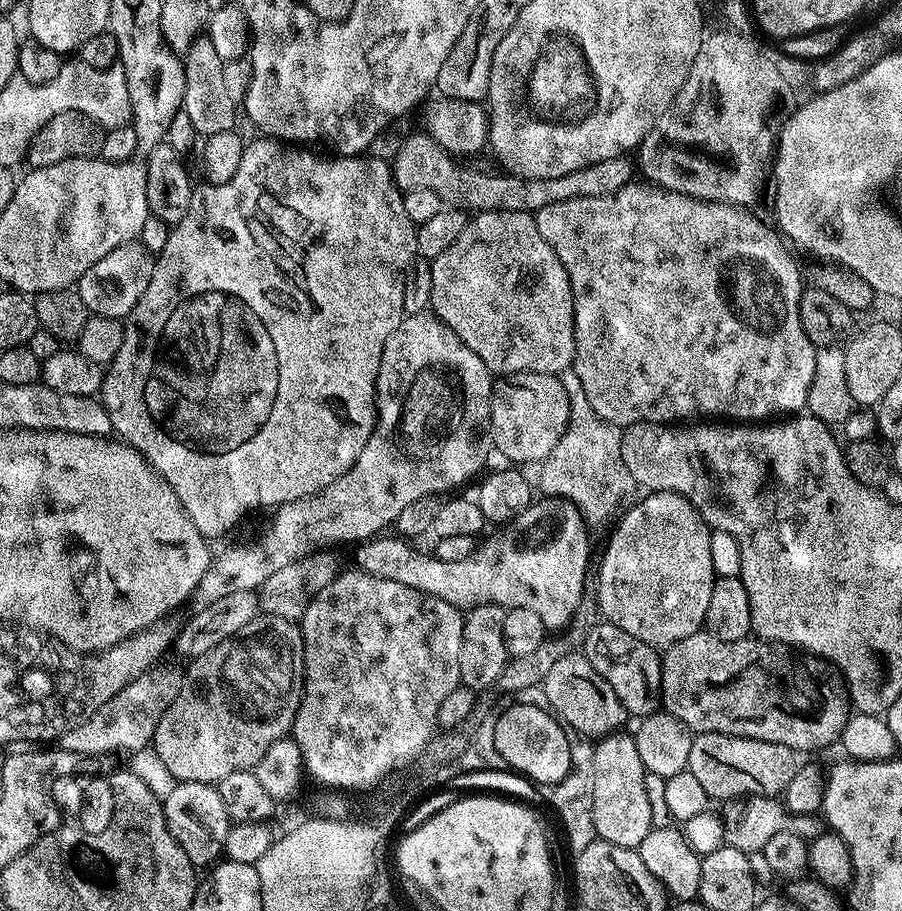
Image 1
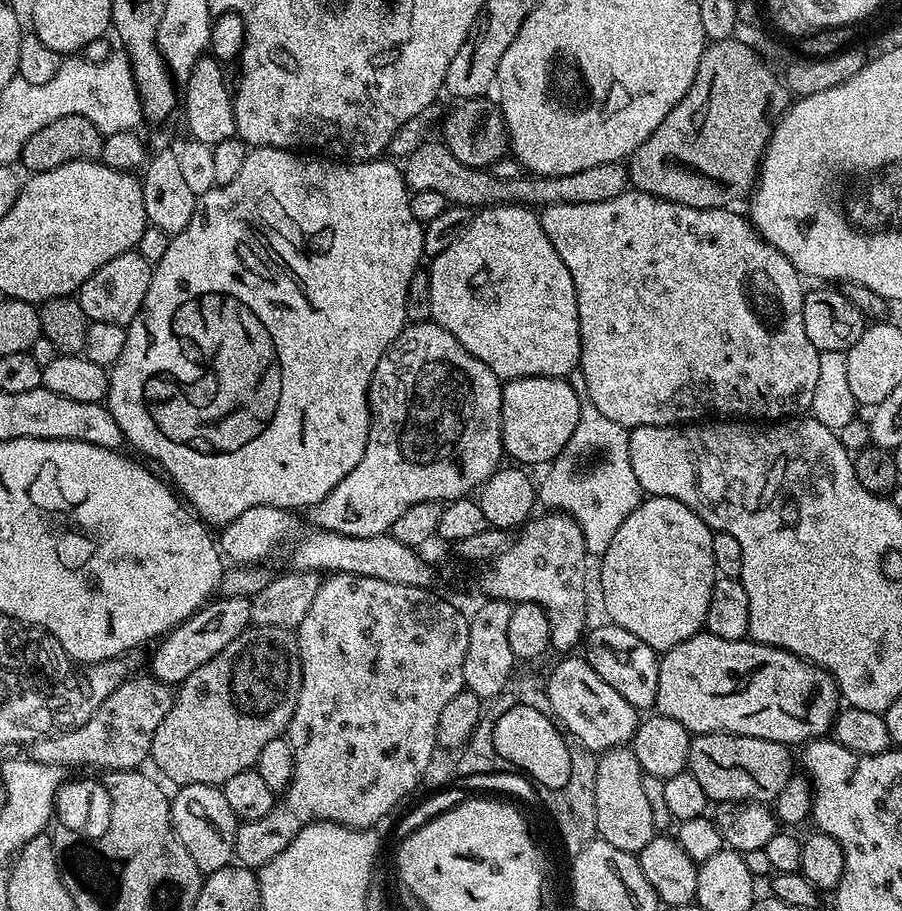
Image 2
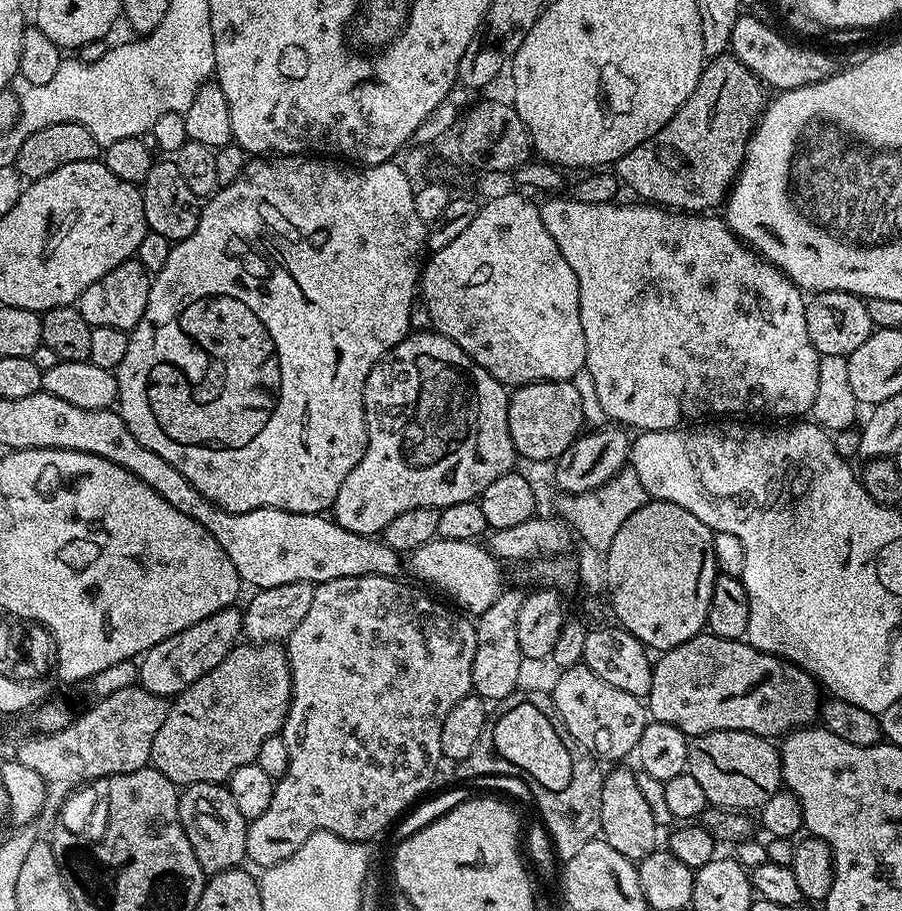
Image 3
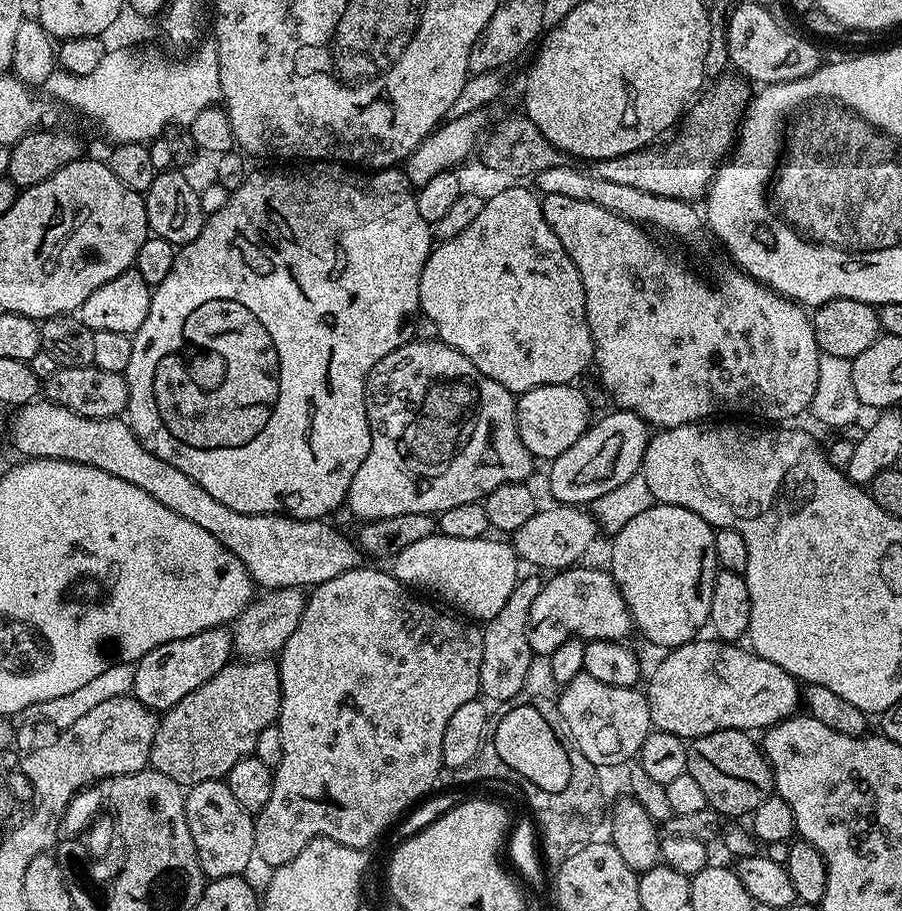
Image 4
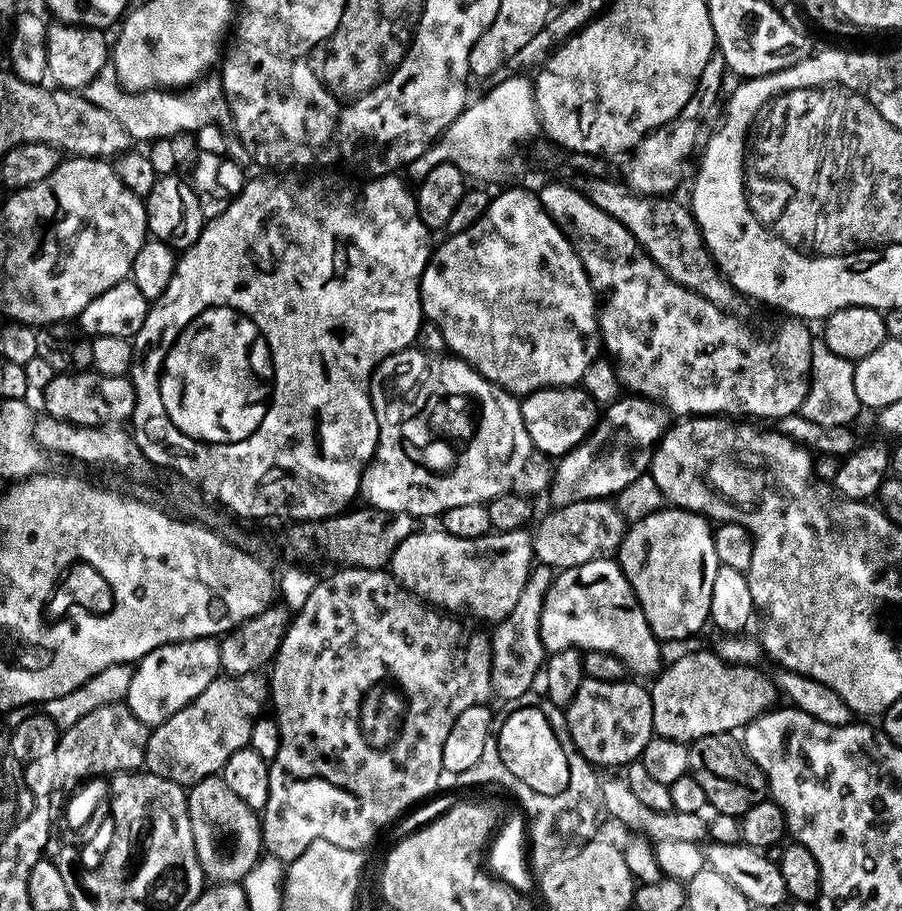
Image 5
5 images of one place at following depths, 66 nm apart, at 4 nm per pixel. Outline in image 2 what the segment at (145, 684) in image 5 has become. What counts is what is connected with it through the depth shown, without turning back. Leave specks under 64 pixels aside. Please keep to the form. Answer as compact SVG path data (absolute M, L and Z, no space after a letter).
M224 596L199 608L188 620L182 621L159 641L160 649L152 656L151 675L164 684L179 686L183 684L198 666L204 666L214 658L214 654L222 654L234 638L238 638L252 624L252 601L247 596Z

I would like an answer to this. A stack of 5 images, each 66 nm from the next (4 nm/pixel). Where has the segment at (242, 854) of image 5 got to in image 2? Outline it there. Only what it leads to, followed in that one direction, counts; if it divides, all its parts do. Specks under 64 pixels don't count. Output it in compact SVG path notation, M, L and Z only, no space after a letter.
M185 784L177 796L171 797L172 829L178 842L186 846L194 866L202 874L222 870L233 863L236 855L236 830L238 818L226 802L223 791L214 784Z

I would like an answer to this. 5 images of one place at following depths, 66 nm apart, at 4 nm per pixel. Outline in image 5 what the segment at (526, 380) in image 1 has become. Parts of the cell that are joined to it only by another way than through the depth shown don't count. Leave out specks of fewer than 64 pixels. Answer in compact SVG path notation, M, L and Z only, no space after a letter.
M569 386L567 388L543 388L520 400L522 410L522 422L526 422L526 434L530 434L530 442L538 450L542 450L549 458L564 456L572 448L578 446L596 427L598 421L598 404L593 400L591 394L584 391L580 386Z

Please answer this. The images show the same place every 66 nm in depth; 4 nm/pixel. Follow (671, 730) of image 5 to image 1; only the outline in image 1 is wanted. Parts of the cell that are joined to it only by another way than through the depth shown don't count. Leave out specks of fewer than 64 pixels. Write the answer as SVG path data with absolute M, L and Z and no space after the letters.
M703 630L674 642L660 662L660 698L663 711L674 714L693 733L721 732L731 736L749 736L755 740L790 746L797 754L816 752L839 741L846 722L854 714L848 698L848 686L840 669L820 656L793 650L786 644L774 644L759 638L722 642Z

